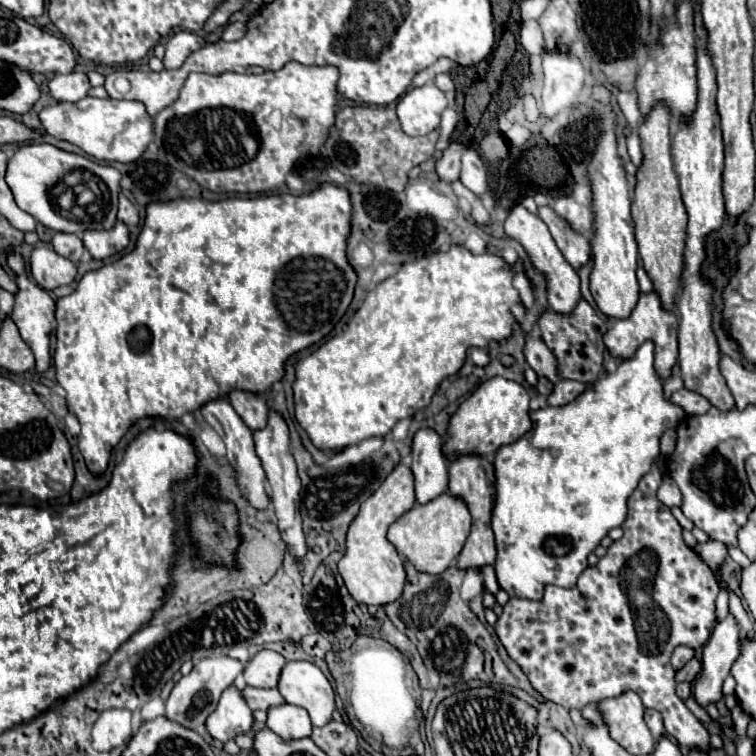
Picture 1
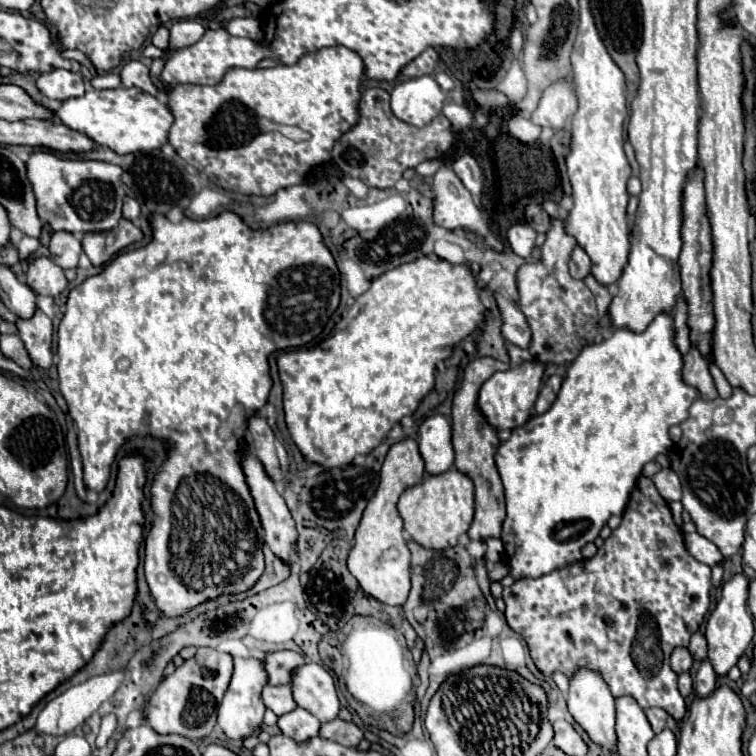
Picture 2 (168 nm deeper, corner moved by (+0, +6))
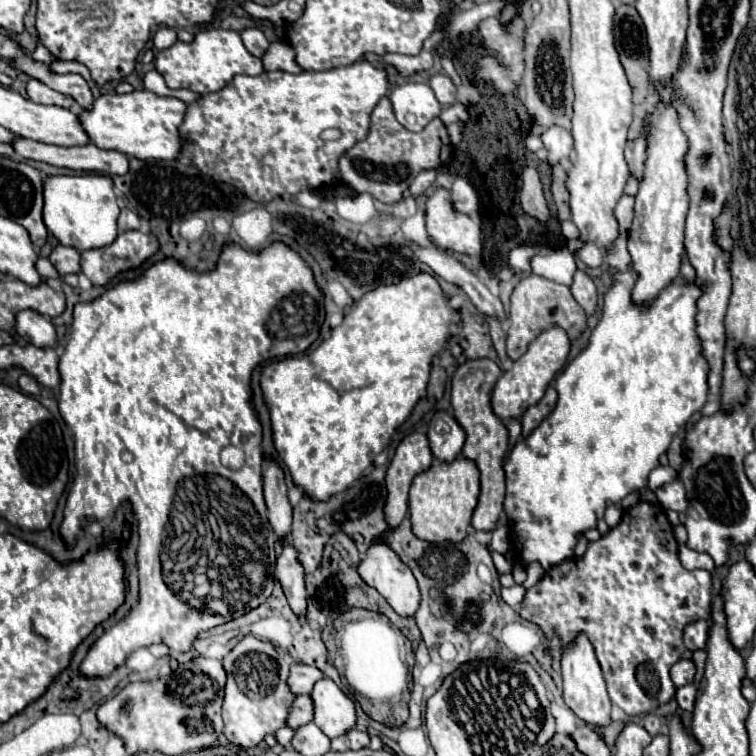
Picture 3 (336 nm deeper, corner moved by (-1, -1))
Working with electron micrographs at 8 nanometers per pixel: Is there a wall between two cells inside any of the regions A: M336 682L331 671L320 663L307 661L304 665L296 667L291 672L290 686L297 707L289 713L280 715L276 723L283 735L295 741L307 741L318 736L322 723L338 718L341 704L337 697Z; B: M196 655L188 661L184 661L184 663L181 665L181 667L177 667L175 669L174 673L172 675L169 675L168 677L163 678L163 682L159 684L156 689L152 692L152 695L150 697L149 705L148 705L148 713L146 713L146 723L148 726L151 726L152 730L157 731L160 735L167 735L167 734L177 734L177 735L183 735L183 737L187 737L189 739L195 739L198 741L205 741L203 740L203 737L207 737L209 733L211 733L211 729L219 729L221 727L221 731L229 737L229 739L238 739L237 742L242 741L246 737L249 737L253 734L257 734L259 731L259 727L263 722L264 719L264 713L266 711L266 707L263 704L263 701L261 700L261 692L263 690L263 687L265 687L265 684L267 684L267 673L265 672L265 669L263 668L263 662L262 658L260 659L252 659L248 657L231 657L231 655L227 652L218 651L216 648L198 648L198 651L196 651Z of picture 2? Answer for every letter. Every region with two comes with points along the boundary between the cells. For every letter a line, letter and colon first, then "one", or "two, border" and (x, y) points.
A: two, border (297, 706), (308, 710), (321, 723)
B: two, border (234, 657), (231, 678), (216, 709), (216, 726)

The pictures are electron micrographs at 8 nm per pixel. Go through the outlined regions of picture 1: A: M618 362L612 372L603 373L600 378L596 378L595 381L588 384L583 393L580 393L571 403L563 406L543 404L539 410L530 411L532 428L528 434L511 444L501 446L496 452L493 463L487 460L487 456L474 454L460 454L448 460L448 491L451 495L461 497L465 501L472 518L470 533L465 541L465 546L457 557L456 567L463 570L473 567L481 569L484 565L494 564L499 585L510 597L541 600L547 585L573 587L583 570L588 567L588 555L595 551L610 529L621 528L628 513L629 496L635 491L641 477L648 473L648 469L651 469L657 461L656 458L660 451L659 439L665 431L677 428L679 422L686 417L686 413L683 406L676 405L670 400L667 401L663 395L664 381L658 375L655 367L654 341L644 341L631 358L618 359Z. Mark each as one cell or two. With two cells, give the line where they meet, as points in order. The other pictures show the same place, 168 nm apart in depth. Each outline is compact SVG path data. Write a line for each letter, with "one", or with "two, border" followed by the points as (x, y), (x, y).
A: two, border (492, 463), (495, 493), (490, 526), (496, 550), (494, 564)

